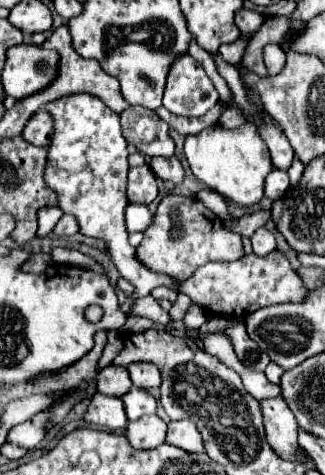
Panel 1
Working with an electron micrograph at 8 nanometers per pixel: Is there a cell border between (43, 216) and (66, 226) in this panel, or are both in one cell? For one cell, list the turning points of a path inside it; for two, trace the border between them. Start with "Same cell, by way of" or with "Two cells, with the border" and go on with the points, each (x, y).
Two cells, with the border (51, 235), (51, 232), (54, 230), (54, 227), (56, 226), (56, 223), (58, 223), (58, 221), (62, 218), (62, 215), (65, 214)

